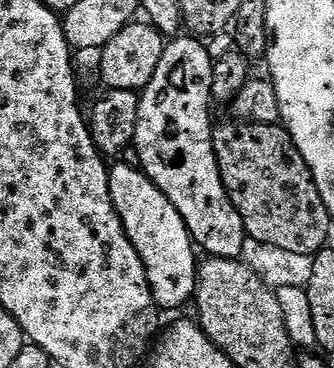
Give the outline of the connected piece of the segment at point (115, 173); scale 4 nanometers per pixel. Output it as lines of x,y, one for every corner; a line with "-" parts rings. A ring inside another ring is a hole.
111,165
107,174
107,194
111,196
111,206
115,214
123,223
123,232
127,234
131,245
139,256
139,262
143,265
143,271
147,274
147,288
151,291
154,304
163,309
175,309
183,300
189,297
189,281
187,276
194,274
197,269
197,260
191,251
193,242
191,234
187,231
186,223
181,215
169,203
167,196
160,191
154,183
147,178
142,168
131,165

